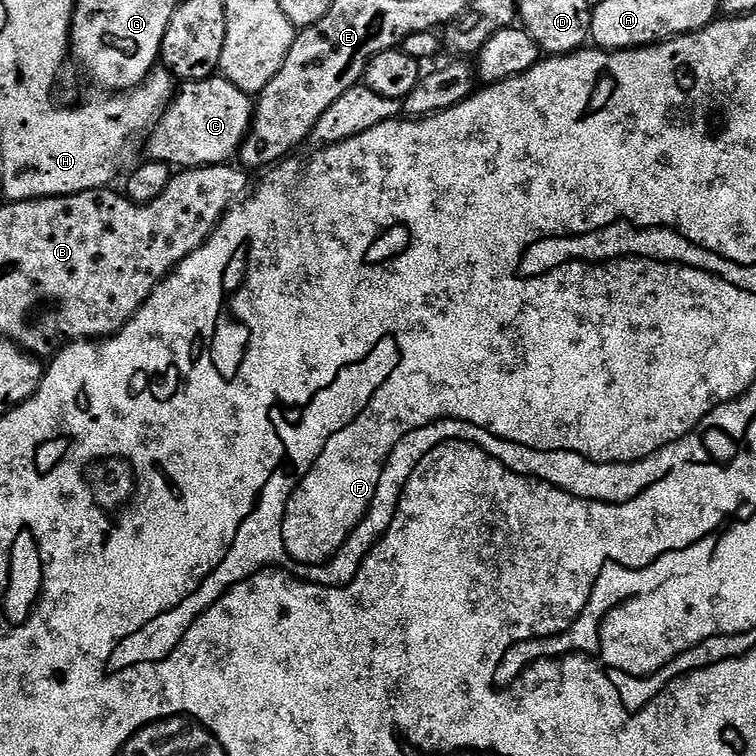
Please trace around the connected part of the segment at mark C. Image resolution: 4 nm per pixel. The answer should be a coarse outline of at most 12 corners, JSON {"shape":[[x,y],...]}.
{"shape":[[223,75],[181,83],[147,133],[176,170],[227,164],[253,97]]}

